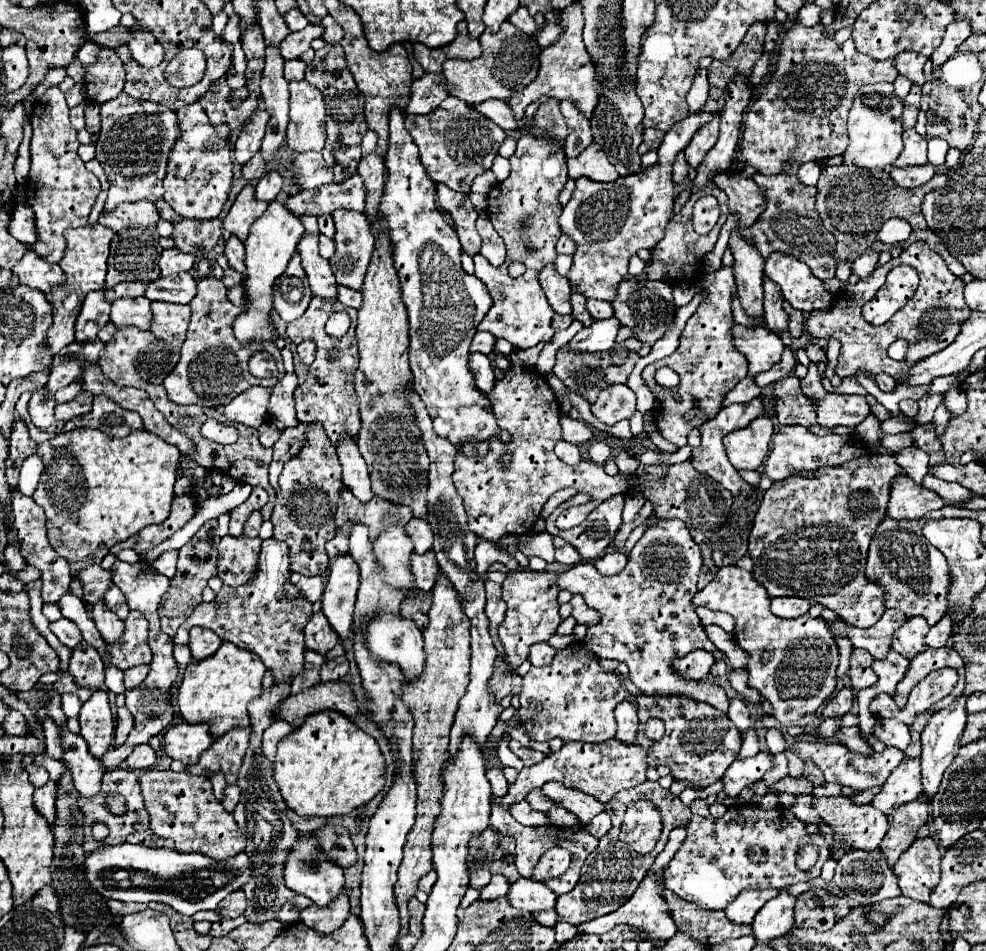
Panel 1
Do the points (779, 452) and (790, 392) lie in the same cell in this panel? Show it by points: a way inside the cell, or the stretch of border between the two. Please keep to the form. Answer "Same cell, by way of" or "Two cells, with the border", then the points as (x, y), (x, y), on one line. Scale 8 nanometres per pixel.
Two cells, with the border (778, 426), (798, 424), (815, 435), (821, 435), (821, 437), (825, 434), (834, 434), (839, 435), (841, 438)

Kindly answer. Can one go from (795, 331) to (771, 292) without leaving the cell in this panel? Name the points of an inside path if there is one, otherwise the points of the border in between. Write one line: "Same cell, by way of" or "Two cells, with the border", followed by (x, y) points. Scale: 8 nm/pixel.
Two cells, with the border (785, 300), (783, 302), (783, 308), (789, 317), (788, 330)

